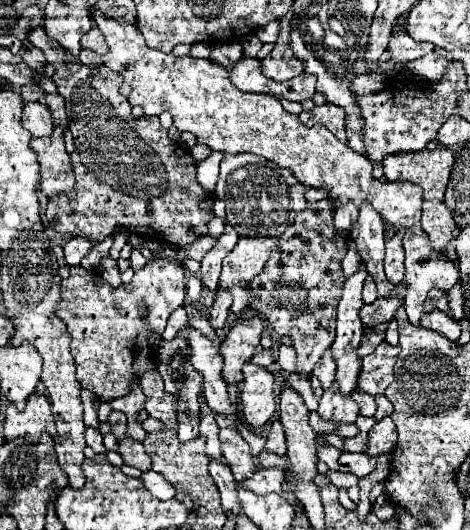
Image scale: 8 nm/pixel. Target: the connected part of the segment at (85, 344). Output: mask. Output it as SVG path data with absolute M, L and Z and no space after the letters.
M155 260L147 262L129 284L121 284L113 288L97 270L87 270L83 266L71 266L69 278L61 280L61 302L57 306L57 316L67 324L71 334L71 354L77 366L77 380L83 388L97 394L101 400L113 400L127 396L131 386L137 382L145 392L145 410L151 418L161 420L167 428L177 428L177 398L167 394L163 388L163 378L155 368L155 354L151 346L151 334L163 334L169 314L185 302L185 288L187 288L185 270L177 262L169 260Z

